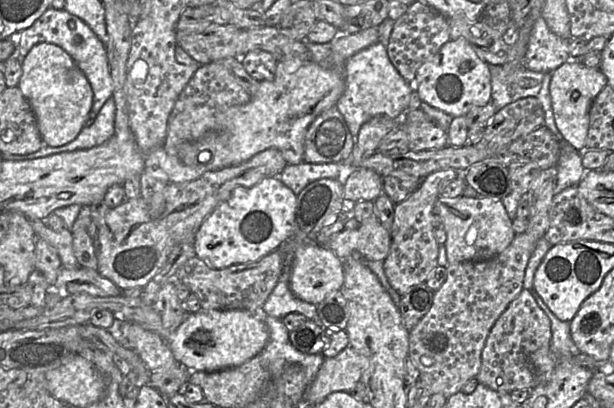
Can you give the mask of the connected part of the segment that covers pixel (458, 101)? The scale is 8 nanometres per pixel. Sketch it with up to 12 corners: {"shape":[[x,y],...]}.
{"shape":[[449,40],[414,90],[452,117],[492,101],[489,64]]}

